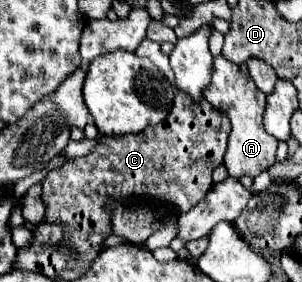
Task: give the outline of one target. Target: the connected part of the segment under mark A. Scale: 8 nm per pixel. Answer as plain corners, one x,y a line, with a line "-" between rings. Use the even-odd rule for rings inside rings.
216,56
212,66
212,82
204,88
204,98
216,110
224,112
232,122
232,132
228,138
228,150
224,158
230,176
240,178
246,174
254,178
276,162
274,156
278,140
274,140
274,136
270,136
262,124
262,116
266,110
266,96
258,92
256,84
250,80
248,74
244,74
236,64
230,64
224,56

